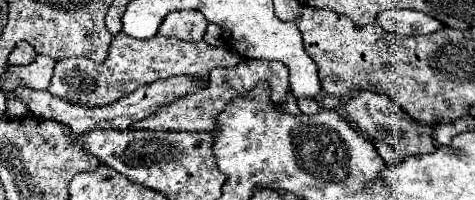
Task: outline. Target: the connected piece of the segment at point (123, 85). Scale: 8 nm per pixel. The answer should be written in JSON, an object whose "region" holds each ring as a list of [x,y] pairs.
{"region":[[[120,32],[112,38],[108,56],[104,62],[92,62],[88,58],[64,58],[54,66],[54,76],[48,86],[48,92],[64,98],[66,102],[78,106],[108,106],[118,102],[122,96],[132,94],[138,86],[146,86],[154,80],[166,80],[170,76],[194,76],[204,78],[214,66],[234,66],[240,62],[240,54],[226,46],[210,46],[204,40],[200,42],[182,42],[176,38],[156,36],[150,40],[136,40]]]}

